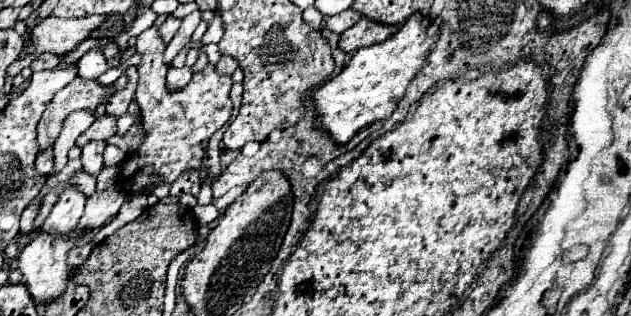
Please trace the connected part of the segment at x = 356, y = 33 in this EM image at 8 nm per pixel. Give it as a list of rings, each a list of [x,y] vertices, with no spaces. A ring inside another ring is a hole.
[[[362,17],[354,27],[350,27],[348,31],[344,31],[340,35],[340,47],[346,53],[354,53],[362,47],[368,45],[376,45],[386,41],[388,37],[392,37],[400,27],[394,25],[384,25],[384,23],[374,23],[368,17]]]

